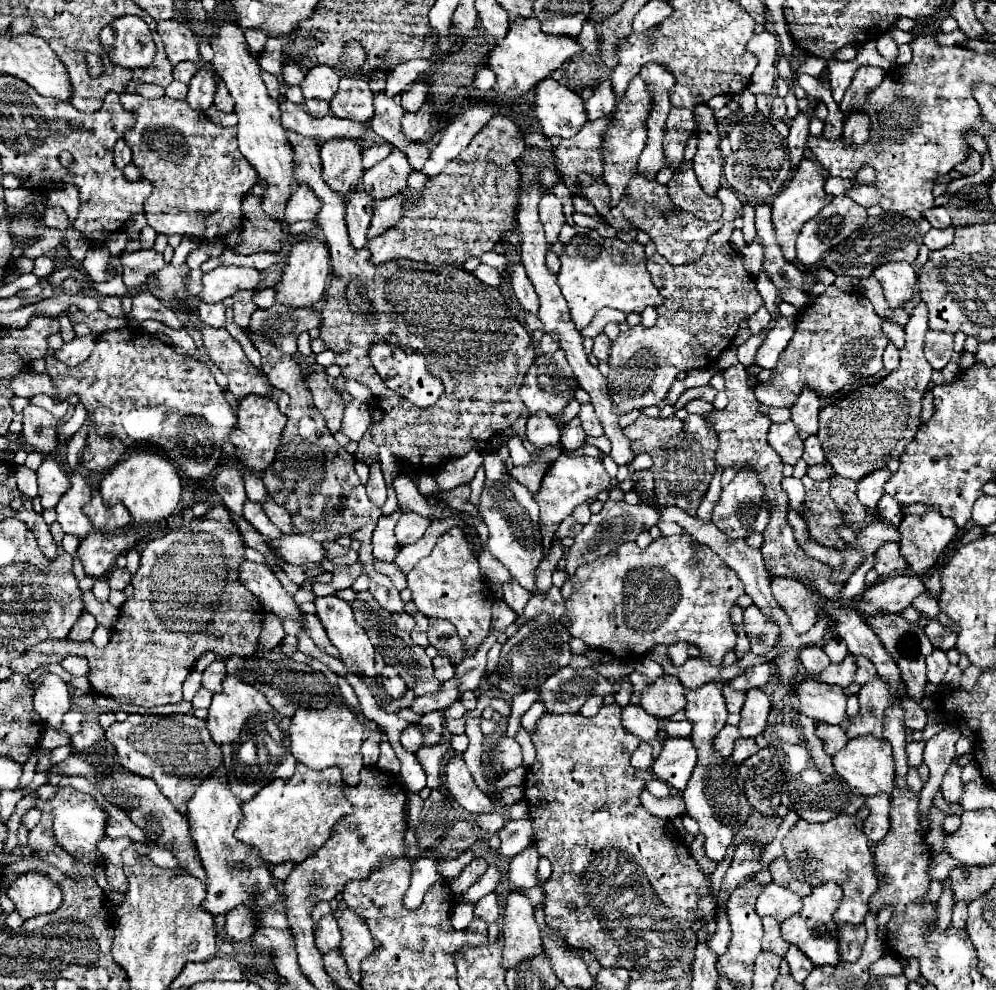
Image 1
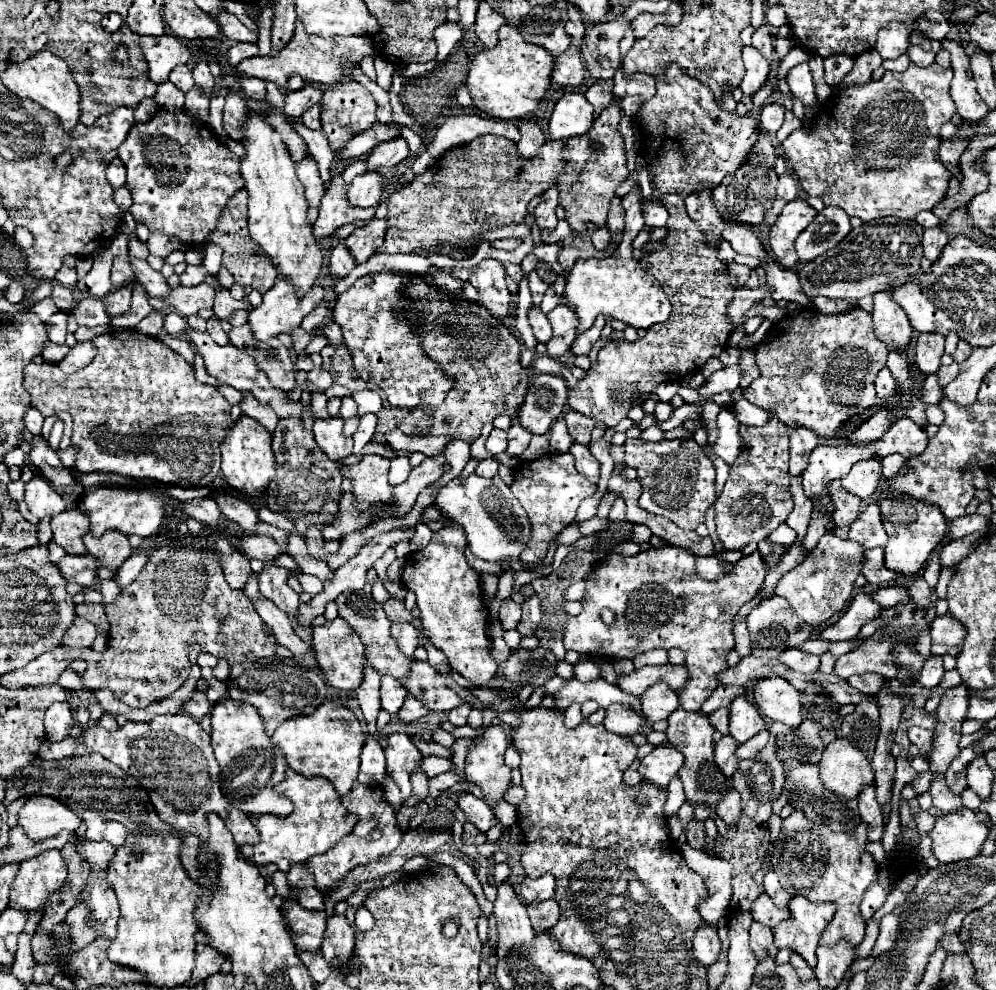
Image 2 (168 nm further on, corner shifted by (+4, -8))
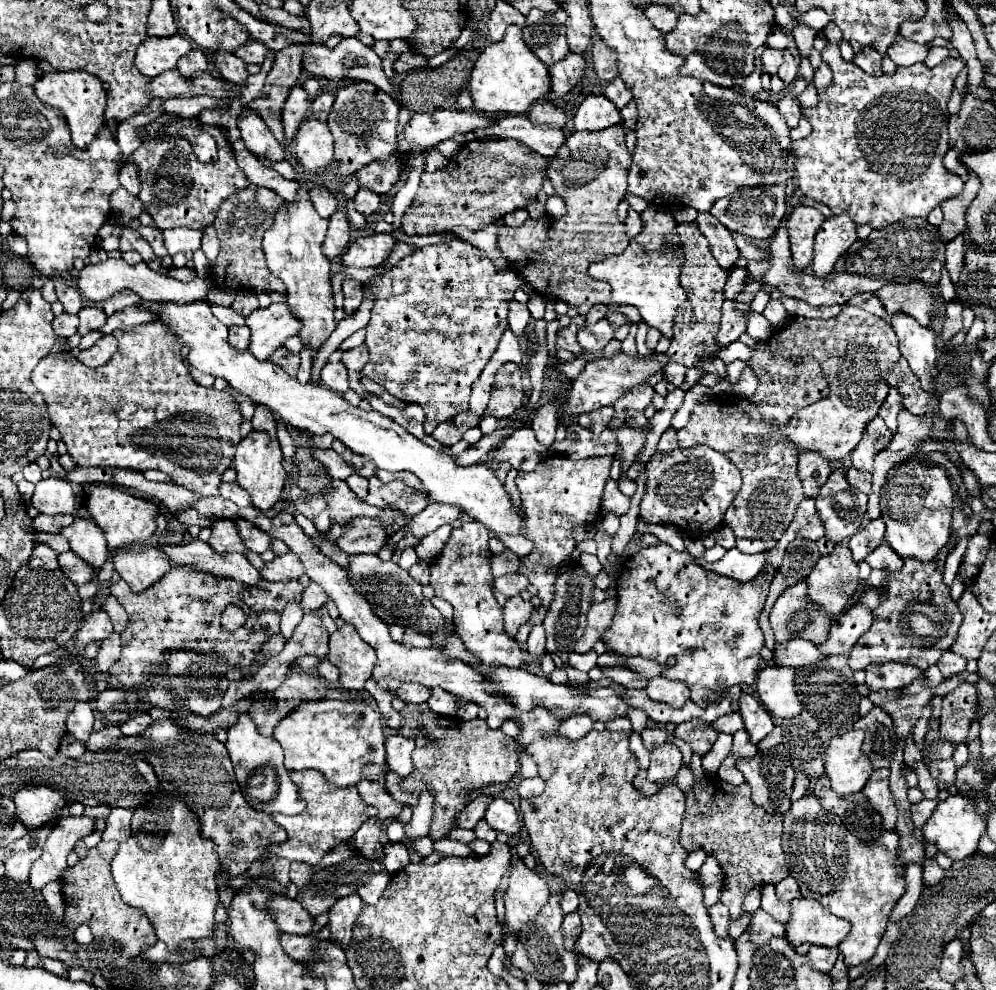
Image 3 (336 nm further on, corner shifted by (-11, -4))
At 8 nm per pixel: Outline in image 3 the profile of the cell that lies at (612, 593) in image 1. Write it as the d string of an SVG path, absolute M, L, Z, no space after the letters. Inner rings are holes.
M668 544L642 548L636 556L626 560L622 574L618 576L618 608L612 618L612 626L602 634L602 642L618 654L644 656L660 664L664 664L666 658L676 656L675 665L665 665L662 674L668 679L686 682L692 702L704 708L716 702L730 686L754 684L760 670L760 650L764 648L758 614L764 608L774 574L776 570L772 566L766 566L754 580L738 582L704 570L694 560L694 556L688 552L676 552Z

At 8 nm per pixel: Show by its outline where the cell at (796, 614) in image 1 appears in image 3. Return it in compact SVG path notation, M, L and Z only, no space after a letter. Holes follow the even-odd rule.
M836 544L830 554L822 556L818 560L816 568L806 578L806 584L808 584L808 598L812 602L820 604L830 618L836 618L842 612L846 612L848 610L848 604L852 602L852 598L854 598L854 594L858 590L858 584L860 584L860 578L858 578L858 562L852 560L850 548L844 546L844 544Z

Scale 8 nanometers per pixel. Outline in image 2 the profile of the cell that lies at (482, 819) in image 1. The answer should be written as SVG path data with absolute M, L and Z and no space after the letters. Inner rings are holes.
M466 823L463 828L464 834L462 834L462 841L468 845L480 845L486 841L486 833L479 831L471 823Z

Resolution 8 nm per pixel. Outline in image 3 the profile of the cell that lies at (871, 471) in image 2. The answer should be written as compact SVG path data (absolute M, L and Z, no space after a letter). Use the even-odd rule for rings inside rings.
M876 416L872 422L868 422L864 436L860 440L860 444L856 446L856 450L850 454L852 466L858 470L874 470L874 458L886 448L886 444L892 442L892 432L888 432L884 420L880 416Z

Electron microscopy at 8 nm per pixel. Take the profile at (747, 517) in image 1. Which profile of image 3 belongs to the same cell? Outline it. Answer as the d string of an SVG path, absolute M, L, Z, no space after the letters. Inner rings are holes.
M768 348L754 352L748 366L754 368L756 376L760 378L758 390L750 398L740 398L736 394L718 394L708 404L698 404L692 410L688 424L678 430L678 446L690 448L696 444L704 444L714 448L716 452L730 458L742 474L742 488L738 496L732 500L724 514L724 522L734 530L736 538L752 538L752 540L780 540L784 530L788 528L796 506L804 500L804 486L798 478L798 452L790 440L784 440L782 428L788 424L790 416L798 410L813 404L828 395L828 382L824 378L820 366L810 356L802 362L784 360L780 356L772 356Z

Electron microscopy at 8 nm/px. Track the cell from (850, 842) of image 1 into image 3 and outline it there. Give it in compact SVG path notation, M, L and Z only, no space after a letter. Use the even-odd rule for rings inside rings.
M802 796L784 814L782 844L790 876L796 878L802 896L816 898L830 912L852 924L848 936L838 944L848 966L868 962L886 932L890 910L906 890L904 870L898 870L898 858L880 842L862 842L856 838L814 796Z

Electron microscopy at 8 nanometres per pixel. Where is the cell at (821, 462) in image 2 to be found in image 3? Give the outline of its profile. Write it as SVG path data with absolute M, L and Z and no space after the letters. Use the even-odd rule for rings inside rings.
M842 468L832 470L826 484L820 488L816 510L824 522L826 538L836 544L850 538L866 524L866 496L852 490L846 480L846 470Z

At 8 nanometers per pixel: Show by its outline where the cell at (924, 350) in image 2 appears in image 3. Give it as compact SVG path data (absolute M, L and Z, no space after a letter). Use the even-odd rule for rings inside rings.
M948 302L944 326L942 326L942 332L940 332L940 344L944 346L960 330L962 330L962 306L956 304L956 302Z

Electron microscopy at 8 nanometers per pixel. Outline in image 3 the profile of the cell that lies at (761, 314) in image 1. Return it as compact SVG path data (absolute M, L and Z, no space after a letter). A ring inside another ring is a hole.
M770 300L768 306L766 306L766 310L764 310L762 314L768 318L770 324L780 324L780 322L784 322L784 320L788 318L788 312L786 312L786 308L782 306L780 300Z

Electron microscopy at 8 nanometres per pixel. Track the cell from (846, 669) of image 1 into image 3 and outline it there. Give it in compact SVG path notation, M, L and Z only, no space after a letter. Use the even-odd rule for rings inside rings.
M906 558L902 570L888 574L882 588L888 592L888 598L878 604L874 610L872 628L852 648L848 662L850 668L864 670L870 664L902 662L926 670L928 666L936 664L956 640L962 614L958 612L958 606L952 600L950 588L944 584L942 574L934 568L934 562L924 564L914 558Z

